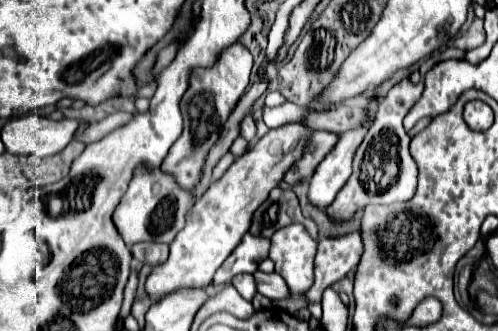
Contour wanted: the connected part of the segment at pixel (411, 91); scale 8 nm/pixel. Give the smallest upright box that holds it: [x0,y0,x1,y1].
[328,78,424,220]

